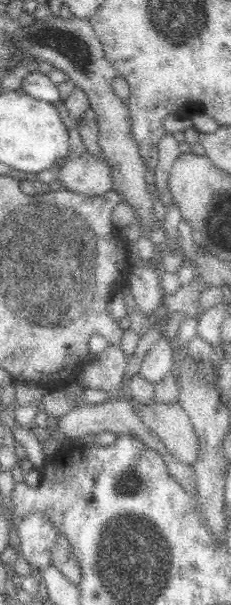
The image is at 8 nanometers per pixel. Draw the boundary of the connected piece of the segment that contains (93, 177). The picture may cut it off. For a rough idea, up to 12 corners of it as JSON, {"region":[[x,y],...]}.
{"region":[[87,152],[65,160],[59,180],[86,197],[113,190],[107,163]]}

